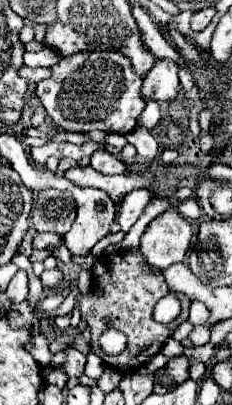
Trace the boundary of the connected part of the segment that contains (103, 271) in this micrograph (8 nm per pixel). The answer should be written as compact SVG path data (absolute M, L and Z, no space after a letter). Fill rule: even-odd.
M123 250L123 252L105 254L91 268L93 290L87 296L83 296L83 294L75 296L75 302L81 312L81 320L87 324L87 328L91 328L91 350L101 358L103 366L117 368L123 374L135 372L141 366L145 366L163 348L165 340L173 334L173 330L181 322L185 322L189 316L191 300L185 294L175 294L181 300L181 308L183 308L179 318L173 320L171 324L159 324L153 320L153 316L151 316L153 308L163 296L169 294L169 288L167 288L161 272L145 272L143 264L145 264L145 258L141 256L139 250ZM125 284L133 284L133 286L129 286L129 290L125 292ZM105 326L115 326L119 332L127 334L129 342L127 342L127 348L123 350L123 354L107 356L101 352L99 336L105 332Z

